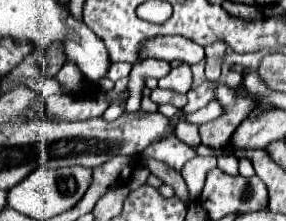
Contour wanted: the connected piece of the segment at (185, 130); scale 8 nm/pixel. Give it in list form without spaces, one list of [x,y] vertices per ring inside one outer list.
[[[179,110],[177,112],[177,120],[179,120],[179,130],[177,130],[177,138],[181,138],[185,144],[199,144],[199,132],[197,132],[197,126],[195,124],[189,124],[185,122],[185,112]]]

